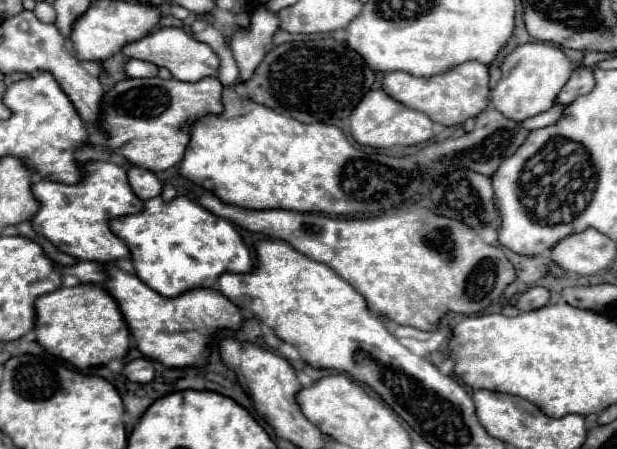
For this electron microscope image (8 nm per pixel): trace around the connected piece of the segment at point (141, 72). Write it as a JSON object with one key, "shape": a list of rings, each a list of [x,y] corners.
{"shape":[[[130,58],[124,66],[126,74],[130,78],[152,78],[158,74],[158,66],[154,66],[152,62],[144,62],[144,60],[136,60],[136,58]]]}

